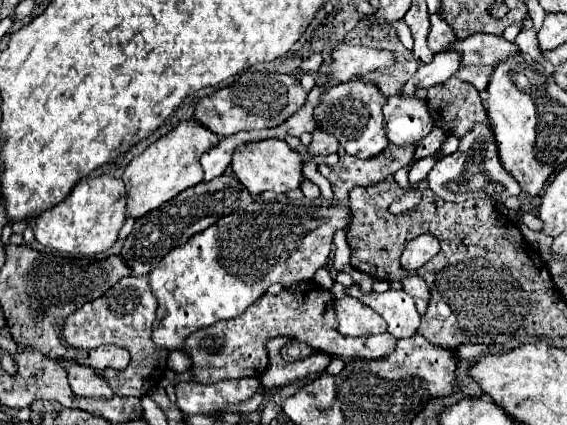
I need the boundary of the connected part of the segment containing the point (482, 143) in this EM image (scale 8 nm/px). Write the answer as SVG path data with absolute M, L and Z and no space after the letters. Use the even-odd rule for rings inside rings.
M477 123L459 143L459 151L435 161L433 169L427 175L429 189L437 193L437 197L453 203L461 203L473 197L487 197L493 201L505 201L509 195L519 195L519 183L503 169L497 153L497 145L491 129L483 123Z

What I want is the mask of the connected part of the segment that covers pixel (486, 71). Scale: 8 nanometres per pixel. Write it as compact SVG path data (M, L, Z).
M471 67L471 85L477 91L483 91L489 83L491 71L493 71L493 67Z

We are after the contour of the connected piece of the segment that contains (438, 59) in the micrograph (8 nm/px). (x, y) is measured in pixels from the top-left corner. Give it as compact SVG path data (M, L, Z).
M447 51L433 57L429 65L423 65L415 71L415 75L401 87L399 95L415 97L417 89L429 89L433 85L439 85L453 77L459 71L459 53Z

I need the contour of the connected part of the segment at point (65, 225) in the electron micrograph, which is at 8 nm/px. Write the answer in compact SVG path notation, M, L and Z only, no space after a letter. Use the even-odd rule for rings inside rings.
M107 175L81 179L71 195L55 205L53 209L41 213L35 221L35 239L51 249L65 251L71 255L95 255L107 251L119 237L119 231L127 219L127 199L125 185L121 179Z

